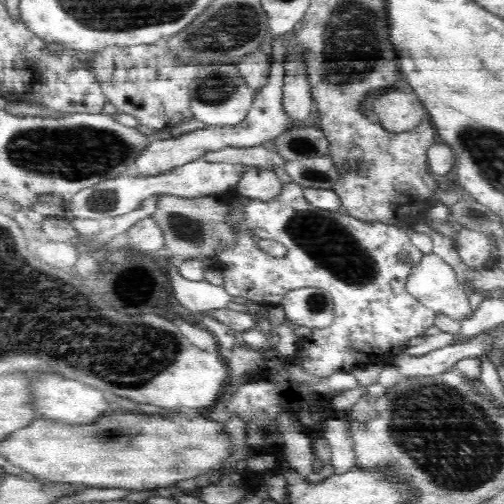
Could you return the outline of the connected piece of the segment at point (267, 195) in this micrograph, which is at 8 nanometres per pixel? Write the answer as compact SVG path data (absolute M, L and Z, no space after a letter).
M248 167L237 185L237 193L245 198L272 201L283 190L283 182L274 171L260 167Z

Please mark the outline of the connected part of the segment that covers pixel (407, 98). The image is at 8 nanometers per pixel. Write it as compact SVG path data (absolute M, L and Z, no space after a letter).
M392 90L376 98L372 106L380 125L390 133L404 133L416 129L425 121L427 111L414 92Z

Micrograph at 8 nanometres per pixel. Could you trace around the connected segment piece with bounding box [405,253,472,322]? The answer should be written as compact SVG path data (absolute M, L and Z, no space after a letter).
M426 254L416 262L409 272L405 285L407 291L416 300L425 307L431 308L435 313L444 313L454 319L460 319L460 322L472 316L468 295L456 282L454 269L436 254Z

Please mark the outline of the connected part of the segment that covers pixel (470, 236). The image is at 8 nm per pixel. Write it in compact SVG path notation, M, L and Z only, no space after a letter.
M458 228L454 238L458 255L462 262L472 270L494 268L496 259L490 256L490 238L478 229Z

